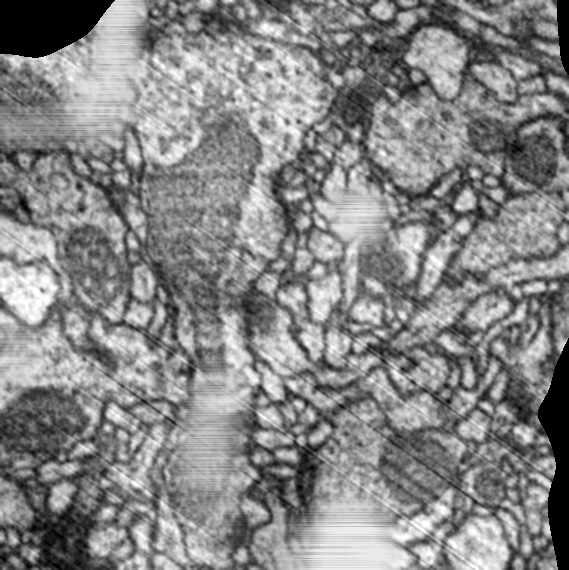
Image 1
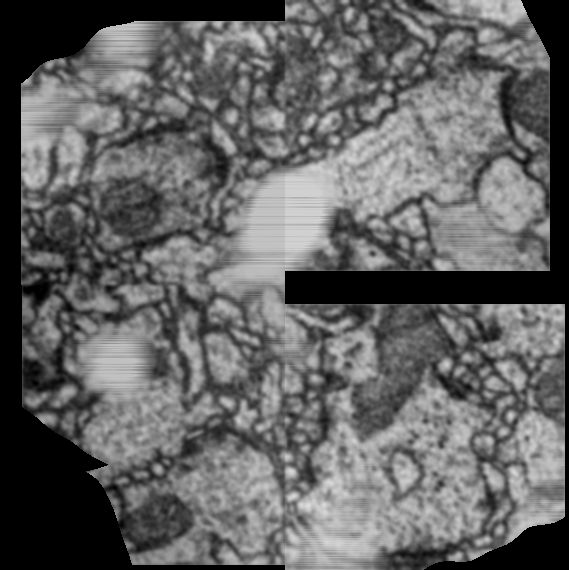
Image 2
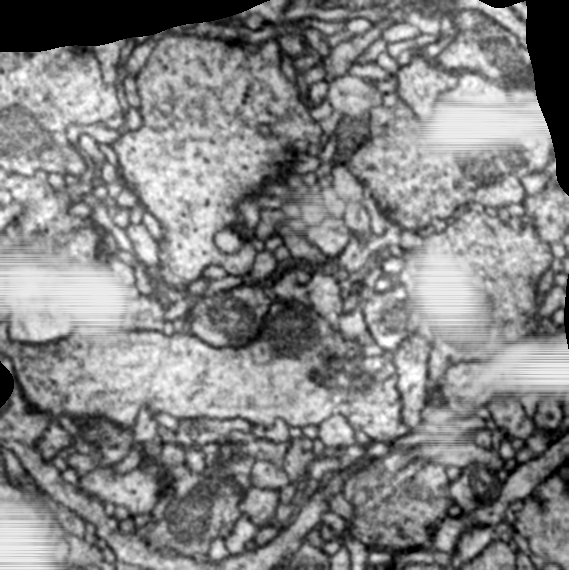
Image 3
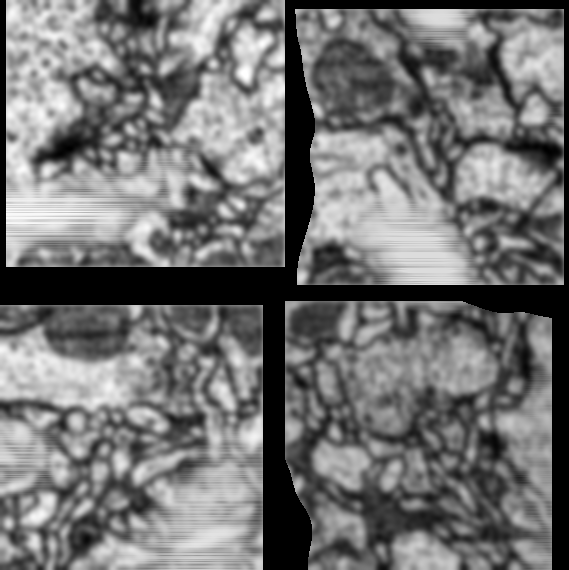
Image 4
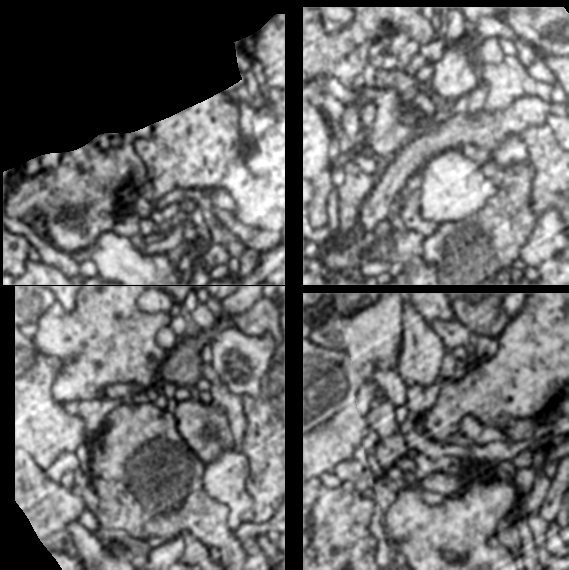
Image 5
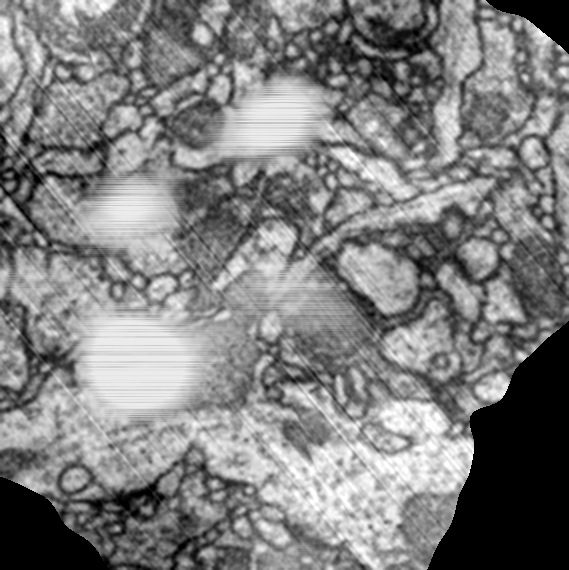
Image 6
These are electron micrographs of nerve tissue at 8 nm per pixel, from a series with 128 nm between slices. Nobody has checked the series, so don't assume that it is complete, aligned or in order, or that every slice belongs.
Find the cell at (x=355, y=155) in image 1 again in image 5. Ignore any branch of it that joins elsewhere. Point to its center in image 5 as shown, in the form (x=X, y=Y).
(x=203, y=316)

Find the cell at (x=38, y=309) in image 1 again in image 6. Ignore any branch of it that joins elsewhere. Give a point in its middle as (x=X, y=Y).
(x=381, y=276)

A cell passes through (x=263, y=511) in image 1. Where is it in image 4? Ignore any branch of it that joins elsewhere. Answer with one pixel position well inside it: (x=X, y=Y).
(x=63, y=473)

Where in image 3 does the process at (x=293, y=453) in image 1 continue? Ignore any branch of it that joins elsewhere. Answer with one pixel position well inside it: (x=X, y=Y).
(x=264, y=475)

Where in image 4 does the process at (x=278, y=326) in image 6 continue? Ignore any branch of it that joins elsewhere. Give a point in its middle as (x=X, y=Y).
(x=535, y=113)

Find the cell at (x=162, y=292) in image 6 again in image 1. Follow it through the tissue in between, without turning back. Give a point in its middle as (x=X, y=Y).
(x=269, y=418)

